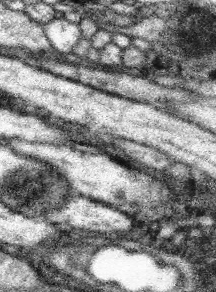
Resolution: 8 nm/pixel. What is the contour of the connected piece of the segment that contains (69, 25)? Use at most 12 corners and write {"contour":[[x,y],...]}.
{"contour":[[63,18],[44,25],[57,54],[70,53],[84,36],[80,25]]}

